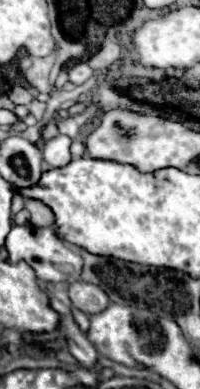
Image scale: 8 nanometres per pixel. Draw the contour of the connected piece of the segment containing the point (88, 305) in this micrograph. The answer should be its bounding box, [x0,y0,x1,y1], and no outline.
[69,280,109,316]

